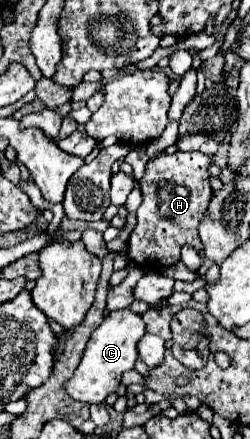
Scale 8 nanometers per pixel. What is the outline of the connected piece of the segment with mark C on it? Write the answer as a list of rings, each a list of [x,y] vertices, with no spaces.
[[[130,308],[110,312],[104,322],[92,332],[90,342],[84,350],[80,366],[74,370],[72,378],[66,384],[66,392],[80,402],[100,404],[106,400],[108,394],[116,392],[120,386],[120,378],[126,370],[132,370],[138,360],[138,342],[146,334],[146,324],[140,314],[132,312]]]

